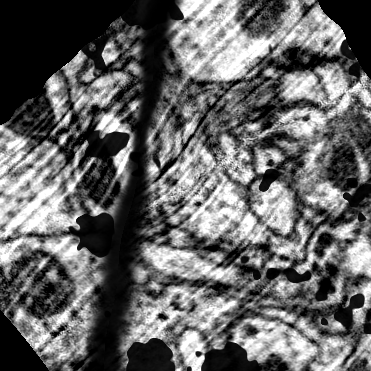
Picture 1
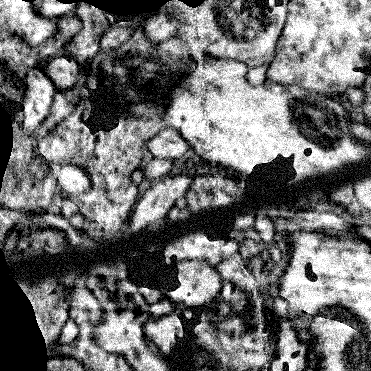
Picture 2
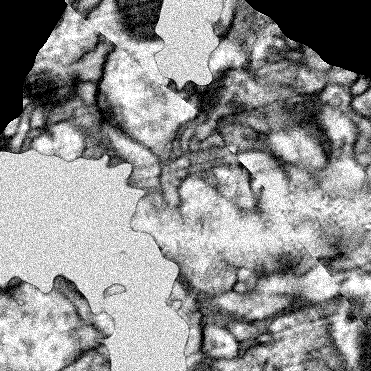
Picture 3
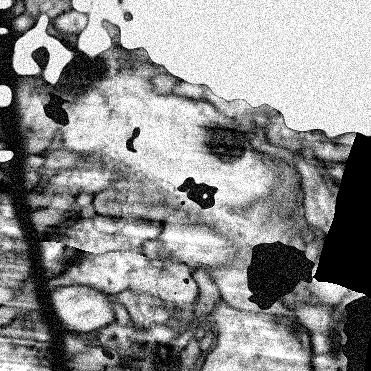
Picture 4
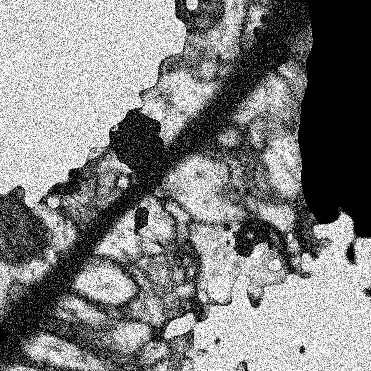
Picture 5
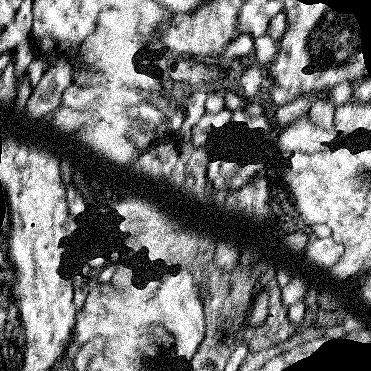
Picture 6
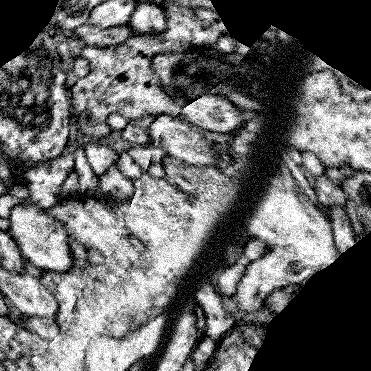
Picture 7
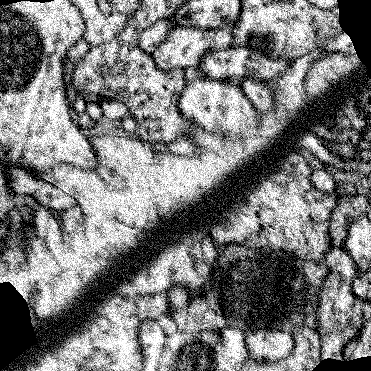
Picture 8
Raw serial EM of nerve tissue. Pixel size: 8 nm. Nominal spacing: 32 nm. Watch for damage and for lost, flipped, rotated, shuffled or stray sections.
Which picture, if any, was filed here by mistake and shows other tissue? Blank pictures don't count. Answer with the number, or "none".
6

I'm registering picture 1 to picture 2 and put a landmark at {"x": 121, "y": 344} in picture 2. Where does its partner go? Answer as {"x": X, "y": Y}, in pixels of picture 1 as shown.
{"x": 362, "y": 242}

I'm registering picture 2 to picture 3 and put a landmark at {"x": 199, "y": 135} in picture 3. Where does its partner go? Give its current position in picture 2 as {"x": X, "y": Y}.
{"x": 266, "y": 268}

